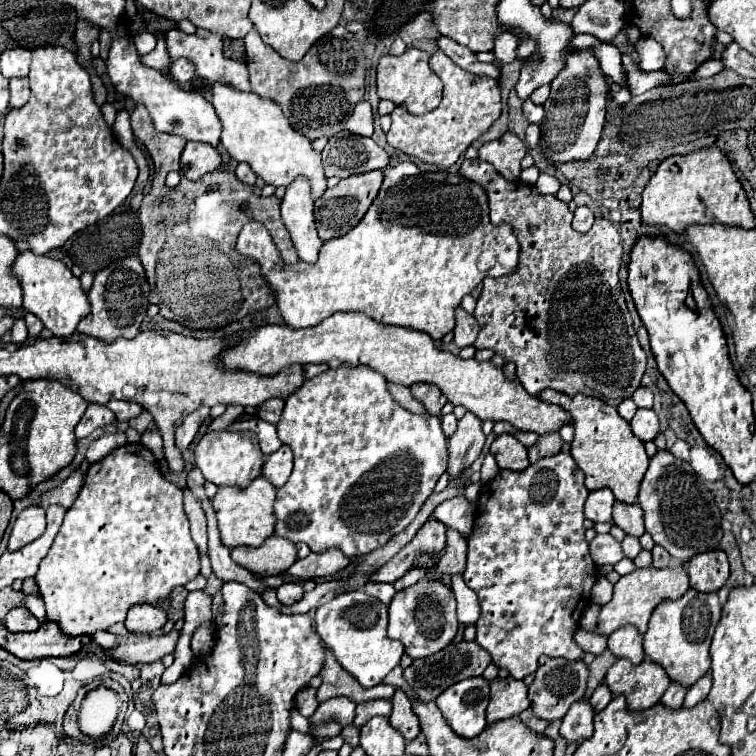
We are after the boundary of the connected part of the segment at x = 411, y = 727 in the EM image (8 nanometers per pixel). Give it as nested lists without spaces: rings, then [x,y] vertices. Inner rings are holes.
[[[396,688],[390,702],[392,702],[392,714],[388,718],[390,726],[398,730],[406,740],[416,738],[420,734],[420,724],[412,712],[412,702],[406,698],[406,694],[400,688]]]

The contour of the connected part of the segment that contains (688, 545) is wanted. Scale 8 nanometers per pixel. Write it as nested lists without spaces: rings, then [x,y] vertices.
[[[658,450],[650,458],[650,466],[640,484],[638,504],[644,510],[646,532],[650,532],[654,542],[666,548],[670,556],[686,562],[698,552],[720,546],[720,510],[712,498],[712,492],[702,484],[690,462],[672,456],[670,450]]]

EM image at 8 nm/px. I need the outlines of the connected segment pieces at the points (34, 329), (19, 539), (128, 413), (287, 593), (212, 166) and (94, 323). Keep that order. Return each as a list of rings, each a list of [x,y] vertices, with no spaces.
[[[26,313],[25,317],[26,326],[30,336],[38,336],[39,333],[43,330],[44,325],[41,320],[32,313]]]
[[[24,510],[10,534],[10,542],[8,542],[8,550],[20,550],[22,546],[34,542],[36,538],[40,538],[46,530],[46,516],[44,510]]]
[[[112,400],[110,404],[108,404],[108,408],[116,414],[116,422],[120,424],[120,422],[130,422],[132,418],[136,418],[136,416],[140,416],[142,414],[142,406],[138,406],[138,404],[130,404],[130,402],[126,402],[126,400]]]
[[[290,582],[290,584],[282,584],[282,586],[276,590],[276,594],[278,594],[278,600],[280,600],[282,604],[294,604],[294,602],[298,602],[298,600],[302,598],[304,590],[302,590],[300,584]]]
[[[186,142],[180,156],[180,174],[188,180],[200,180],[204,174],[220,168],[222,156],[216,146],[204,142]]]
[[[126,256],[120,264],[102,268],[96,272],[94,284],[88,292],[90,314],[80,320],[78,332],[102,338],[106,342],[114,342],[116,338],[134,338],[148,310],[148,292],[150,286],[138,256]]]

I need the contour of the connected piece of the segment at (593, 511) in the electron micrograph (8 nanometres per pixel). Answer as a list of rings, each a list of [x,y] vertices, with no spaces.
[[[600,488],[588,494],[586,504],[584,504],[584,514],[588,520],[594,522],[610,522],[612,520],[612,504],[614,504],[614,494],[610,488]]]

